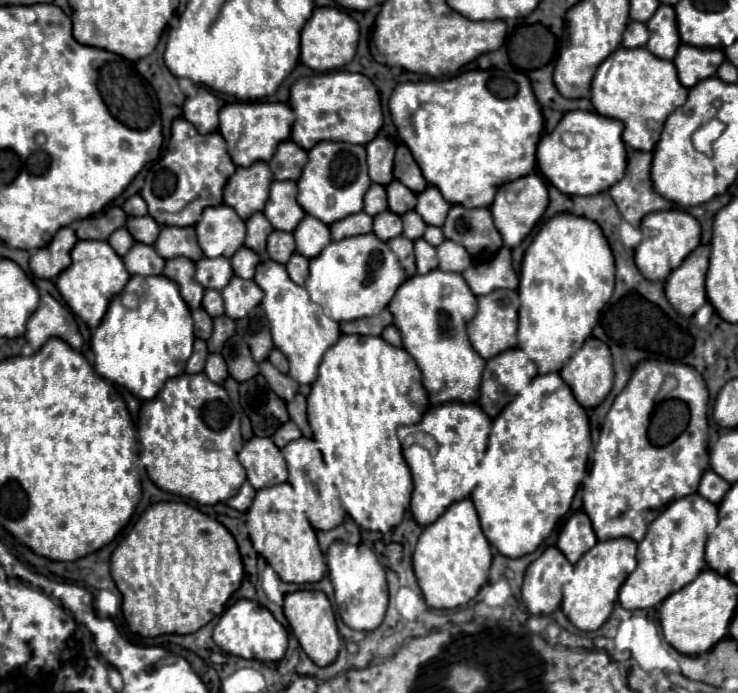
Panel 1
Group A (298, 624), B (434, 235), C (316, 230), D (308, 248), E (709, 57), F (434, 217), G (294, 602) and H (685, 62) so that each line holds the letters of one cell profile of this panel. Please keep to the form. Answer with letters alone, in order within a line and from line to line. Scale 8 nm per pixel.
A G
B
C D
E H
F

